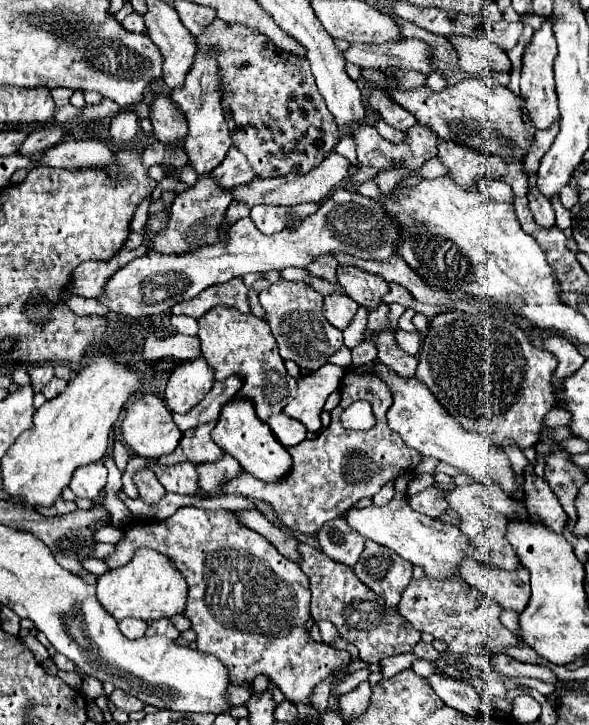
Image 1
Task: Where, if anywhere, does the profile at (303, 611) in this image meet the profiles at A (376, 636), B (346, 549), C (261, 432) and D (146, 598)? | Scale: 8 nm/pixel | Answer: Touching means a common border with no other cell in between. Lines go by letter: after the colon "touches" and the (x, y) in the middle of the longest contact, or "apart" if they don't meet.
A: touches (308, 586)
B: apart
C: apart
D: touches (169, 560)

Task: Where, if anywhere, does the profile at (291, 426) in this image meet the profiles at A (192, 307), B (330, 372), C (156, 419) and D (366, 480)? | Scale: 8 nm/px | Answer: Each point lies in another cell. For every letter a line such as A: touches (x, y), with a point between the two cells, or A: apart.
A: apart
B: touches (295, 420)
C: apart
D: touches (297, 444)

